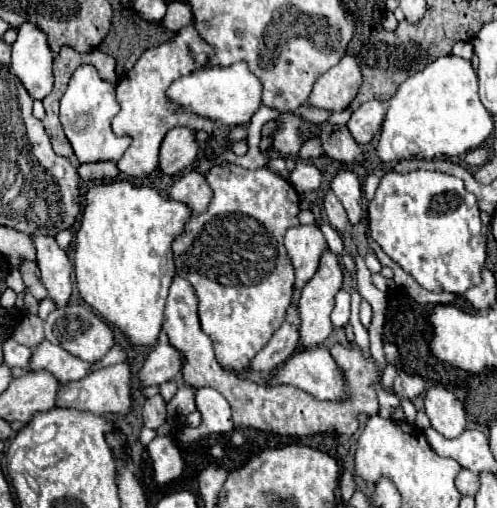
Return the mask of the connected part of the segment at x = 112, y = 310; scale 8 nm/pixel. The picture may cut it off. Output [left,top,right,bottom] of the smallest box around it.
[74,181,190,347]

